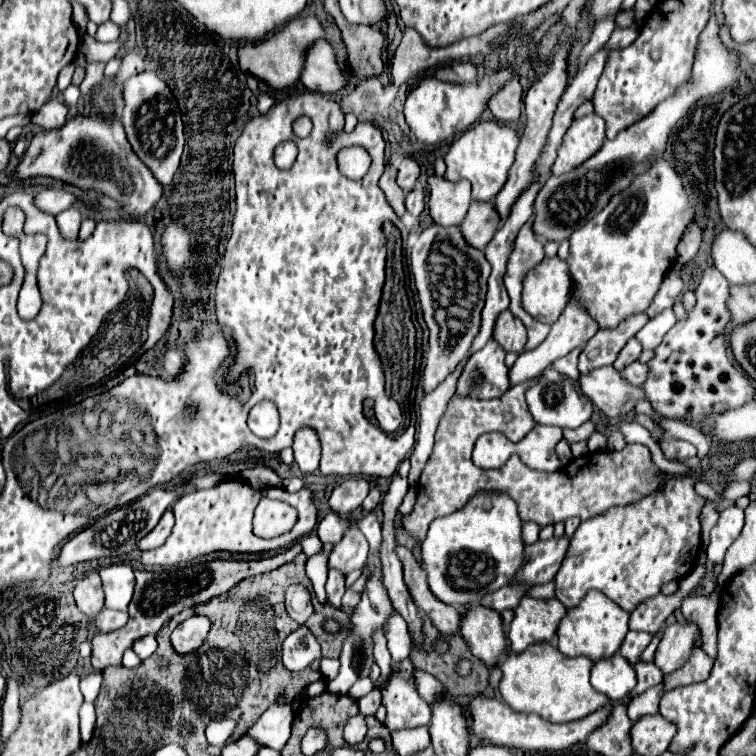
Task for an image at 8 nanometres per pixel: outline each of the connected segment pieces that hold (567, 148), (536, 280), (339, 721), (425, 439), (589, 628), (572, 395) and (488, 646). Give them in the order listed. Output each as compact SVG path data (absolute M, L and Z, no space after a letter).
M587 114L583 118L573 118L573 124L567 128L561 146L557 148L557 158L555 158L553 166L551 166L551 174L561 176L565 172L577 168L587 158L591 158L601 148L603 142L605 142L605 122L597 114Z
M545 258L523 282L523 308L537 320L553 324L571 298L571 276L565 260Z
M323 692L319 698L309 700L309 708L301 708L295 720L293 736L305 736L311 726L325 728L329 736L329 748L347 746L343 740L343 726L349 716L357 716L359 706L357 700L343 694L329 694Z
M463 362L459 364L459 368L445 380L439 384L439 388L435 388L435 392L427 394L421 404L419 404L419 430L417 430L417 444L413 448L413 454L409 458L411 462L411 470L409 470L409 486L415 488L417 480L419 480L419 474L423 470L423 466L427 464L431 452L433 452L433 436L435 436L435 430L439 426L439 420L447 408L447 402L453 398L455 394L455 384L457 384L457 378L463 370Z
M591 590L579 606L571 608L569 614L565 616L565 620L561 620L559 628L557 628L557 648L565 654L565 656L587 656L593 662L601 660L601 658L609 658L615 652L619 652L621 642L625 638L625 634L629 632L627 628L629 622L629 612L623 612L623 608L619 604L615 604L613 600L609 600L603 592L599 590Z
M551 366L541 374L541 382L537 386L529 388L525 396L527 396L529 410L531 410L537 424L549 424L549 426L559 426L559 428L577 428L583 422L587 422L593 414L593 404L579 390L577 382L555 372Z
M473 606L461 620L461 636L469 644L473 656L483 660L487 668L499 664L509 650L501 614L489 608Z

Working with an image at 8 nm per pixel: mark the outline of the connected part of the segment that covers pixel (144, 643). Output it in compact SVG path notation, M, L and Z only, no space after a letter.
M151 634L151 636L139 638L139 640L133 644L133 650L135 650L135 654L137 654L141 660L147 660L147 658L157 650L157 640L155 640L155 636Z

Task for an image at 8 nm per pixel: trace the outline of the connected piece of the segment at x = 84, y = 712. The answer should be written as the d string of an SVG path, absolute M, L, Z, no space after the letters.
M85 702L81 706L81 740L83 742L91 740L93 726L95 726L95 708L91 702Z

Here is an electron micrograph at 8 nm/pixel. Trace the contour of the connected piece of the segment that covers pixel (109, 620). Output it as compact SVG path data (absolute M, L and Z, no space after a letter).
M101 610L101 614L95 618L95 626L99 628L99 632L113 632L119 630L127 624L127 614L125 612L117 612L117 610Z

